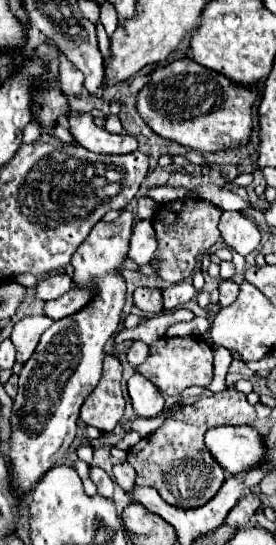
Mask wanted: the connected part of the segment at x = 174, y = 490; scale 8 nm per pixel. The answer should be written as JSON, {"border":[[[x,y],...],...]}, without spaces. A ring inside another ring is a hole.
{"border":[[[228,386],[222,394],[200,398],[194,404],[186,404],[168,418],[154,434],[142,438],[134,448],[128,450],[128,464],[134,466],[138,486],[156,488],[158,494],[172,506],[198,508],[210,502],[224,484],[224,468],[208,454],[204,446],[204,434],[210,428],[224,424],[252,424],[256,420],[254,406],[246,400],[246,394]]]}

